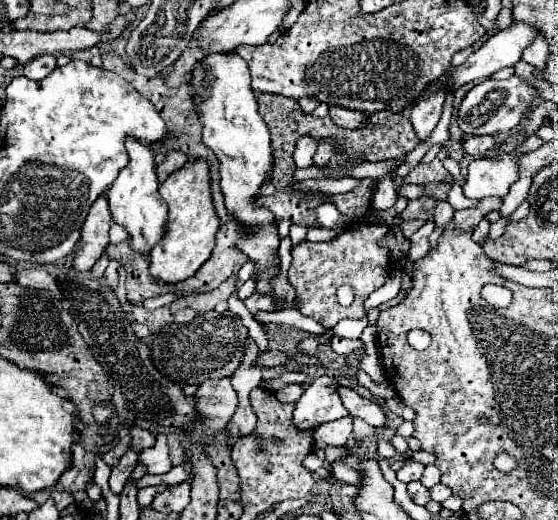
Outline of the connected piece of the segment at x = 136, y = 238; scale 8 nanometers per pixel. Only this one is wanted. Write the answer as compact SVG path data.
M127 138L125 142L129 164L119 172L113 186L107 190L111 216L117 224L121 224L131 236L131 248L139 254L149 254L149 250L163 238L163 226L167 220L167 204L157 194L157 174L155 174L155 148L145 146L137 138Z

